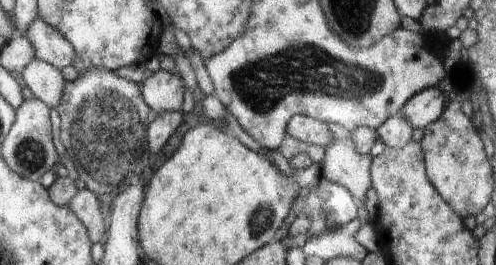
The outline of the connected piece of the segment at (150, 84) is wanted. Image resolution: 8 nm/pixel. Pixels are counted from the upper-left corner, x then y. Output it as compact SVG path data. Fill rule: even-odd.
M160 69L148 73L140 89L147 107L159 115L163 111L181 111L183 93L188 87L180 74Z

